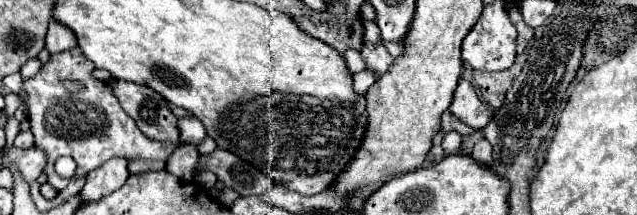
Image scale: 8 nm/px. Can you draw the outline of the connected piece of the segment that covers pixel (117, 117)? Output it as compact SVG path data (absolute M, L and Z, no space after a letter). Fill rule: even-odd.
M75 47L61 53L51 53L49 61L39 69L39 73L23 81L23 89L27 93L27 117L35 135L35 145L47 153L45 173L57 191L67 187L67 179L59 177L51 163L63 155L75 159L75 177L83 177L111 157L125 157L127 161L139 157L167 161L167 157L177 147L145 137L115 99L111 87L93 77L93 69L95 65L85 59L85 55L81 55L79 47ZM65 81L79 81L83 87L75 93L69 93Z

